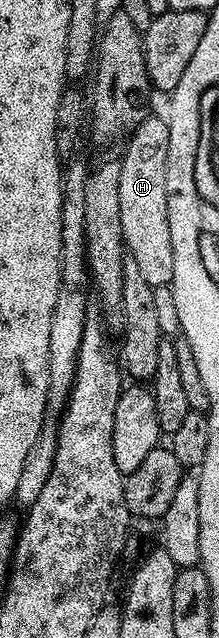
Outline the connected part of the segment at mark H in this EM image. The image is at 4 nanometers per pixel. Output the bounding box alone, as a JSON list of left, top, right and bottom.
[120,116,172,287]

